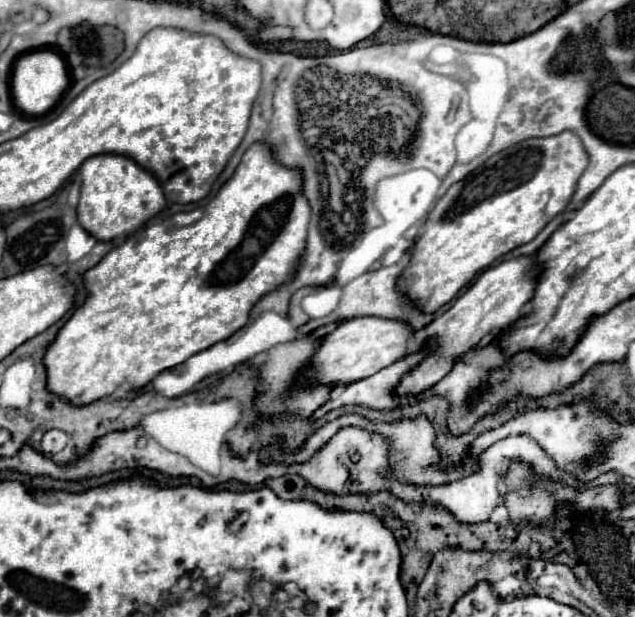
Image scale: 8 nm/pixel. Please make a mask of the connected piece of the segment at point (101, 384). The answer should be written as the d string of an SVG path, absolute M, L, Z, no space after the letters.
M254 142L244 152L242 162L234 170L234 176L228 182L224 182L224 186L218 190L218 194L208 204L204 204L196 210L190 210L190 212L172 214L168 220L162 220L162 222L154 222L148 228L136 232L134 238L128 238L124 244L110 250L98 266L94 266L92 270L86 272L84 282L86 282L86 288L88 288L88 298L80 308L74 310L72 318L58 332L56 340L50 344L50 348L44 356L44 366L46 366L46 374L48 374L48 388L52 392L56 392L58 396L62 396L66 400L72 400L72 404L90 404L92 400L100 400L100 396L110 396L124 382L130 382L136 390L140 390L146 384L150 384L150 380L156 374L160 374L162 370L168 370L168 368L174 368L174 366L182 364L184 360L188 360L196 352L202 352L202 350L210 348L212 344L216 344L220 340L226 340L236 330L244 328L246 322L248 322L252 306L256 302L260 302L262 296L266 296L268 292L276 290L282 284L292 282L294 274L298 272L298 268L302 264L302 256L306 252L308 222L310 222L310 216L312 216L312 208L310 208L308 198L304 196L302 186L304 186L302 168L290 168L290 166L280 164L276 160L274 150L272 150L270 144Z

